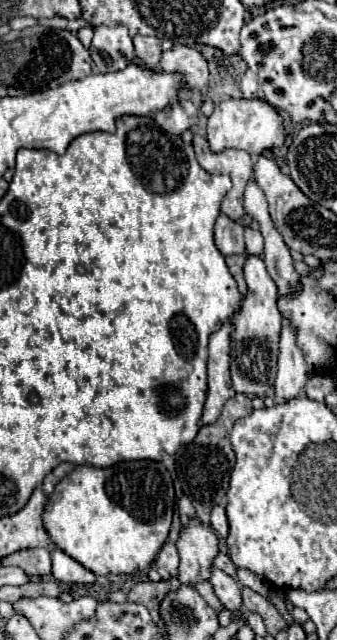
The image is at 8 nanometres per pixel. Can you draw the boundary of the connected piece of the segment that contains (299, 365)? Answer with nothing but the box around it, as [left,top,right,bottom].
[274,319,308,403]

